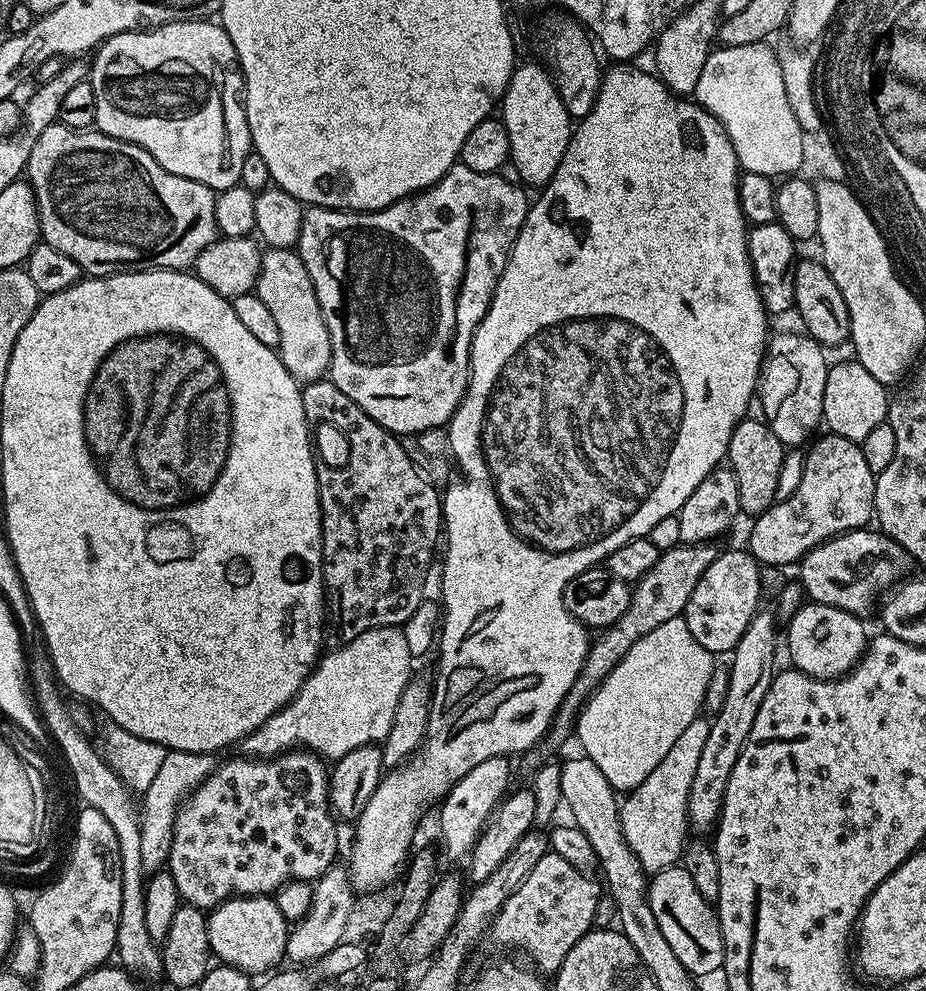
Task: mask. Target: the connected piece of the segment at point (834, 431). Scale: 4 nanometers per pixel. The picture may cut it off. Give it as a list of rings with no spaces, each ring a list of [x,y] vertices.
[[[848,358],[841,364],[833,363],[828,369],[826,394],[822,398],[823,423],[826,428],[828,424],[827,431],[831,435],[863,442],[874,426],[887,421],[889,399],[890,392],[885,384],[878,382],[878,378],[874,378],[874,374],[855,358]]]

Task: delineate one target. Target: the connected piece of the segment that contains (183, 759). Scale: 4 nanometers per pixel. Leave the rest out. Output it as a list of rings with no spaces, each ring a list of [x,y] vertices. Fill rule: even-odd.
[[[166,752],[154,782],[142,794],[141,800],[144,801],[141,804],[139,801],[138,804],[142,834],[142,870],[145,874],[159,872],[167,865],[176,809],[180,807],[184,797],[212,773],[214,767],[212,760],[213,757],[206,752]]]

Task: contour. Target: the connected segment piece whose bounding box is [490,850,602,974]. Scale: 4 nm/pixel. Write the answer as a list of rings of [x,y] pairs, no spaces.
[[[550,850],[538,861],[538,866],[526,874],[518,890],[506,898],[492,920],[490,938],[492,936],[493,942],[504,948],[521,948],[541,973],[556,973],[566,954],[574,950],[574,942],[593,929],[594,914],[602,901],[602,888],[588,875],[585,869],[574,867]]]

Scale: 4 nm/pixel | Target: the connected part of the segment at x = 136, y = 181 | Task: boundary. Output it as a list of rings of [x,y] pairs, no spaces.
[[[59,122],[45,126],[30,150],[26,180],[36,195],[43,243],[74,258],[81,273],[89,277],[143,272],[145,268],[184,270],[195,265],[198,254],[218,238],[213,189],[202,186],[202,182],[170,174],[142,146],[110,138],[99,130],[77,130]]]

